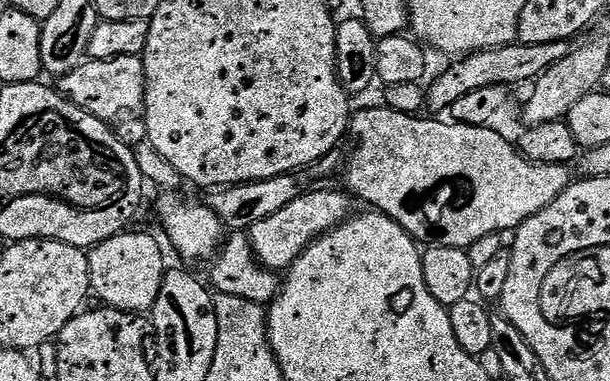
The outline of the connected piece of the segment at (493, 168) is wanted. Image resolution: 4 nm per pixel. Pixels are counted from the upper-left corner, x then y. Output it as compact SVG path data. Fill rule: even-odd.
M380 106L380 108L363 108L354 113L351 118L351 123L349 125L350 135L353 137L355 135L355 149L352 150L351 156L349 152L349 159L345 164L345 176L347 172L347 185L345 185L346 191L350 193L352 197L356 201L364 200L367 204L372 204L374 211L376 213L382 214L384 216L388 216L390 220L396 220L403 229L408 232L411 237L414 238L420 245L423 246L434 246L436 248L440 248L441 246L449 246L450 248L466 248L469 249L473 246L473 242L477 242L480 238L489 238L490 236L497 236L500 234L511 234L514 233L516 228L520 228L522 224L524 224L529 218L533 218L533 214L537 214L541 210L545 210L545 206L549 206L549 202L553 202L555 199L561 195L568 188L569 185L573 182L573 175L571 176L571 168L566 164L538 164L537 162L533 162L529 157L523 155L522 151L514 143L511 144L506 140L505 137L502 136L499 132L494 132L496 129L494 127L488 126L486 128L478 128L477 126L469 126L468 124L456 124L454 122L448 122L446 119L443 121L443 118L435 118L439 120L419 120L423 118L416 118L412 113L409 112L398 112L397 110L393 110L392 108L388 108L386 106Z

